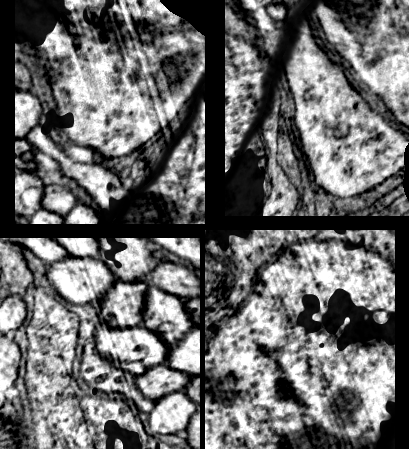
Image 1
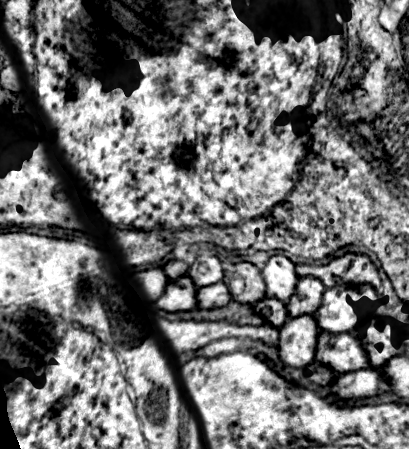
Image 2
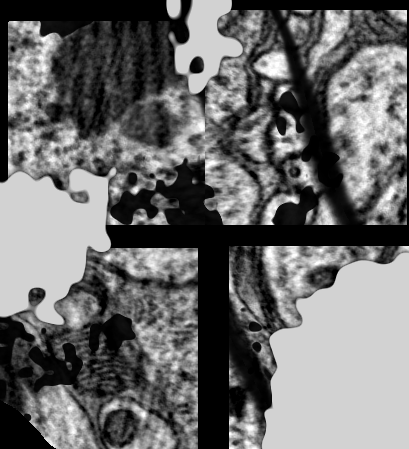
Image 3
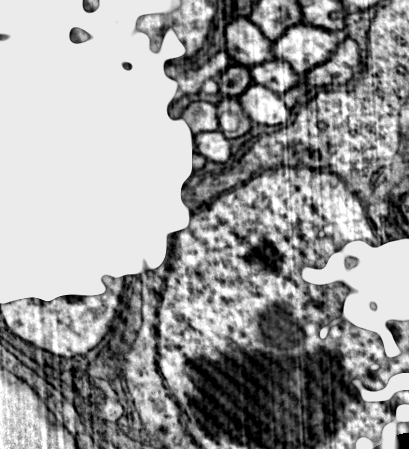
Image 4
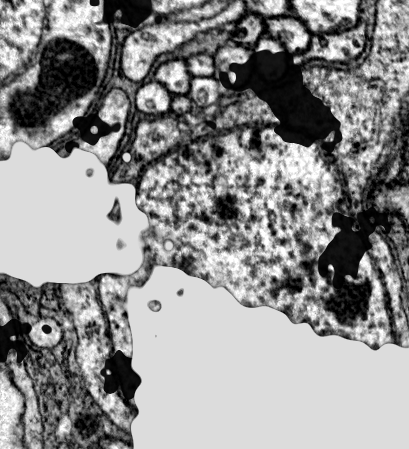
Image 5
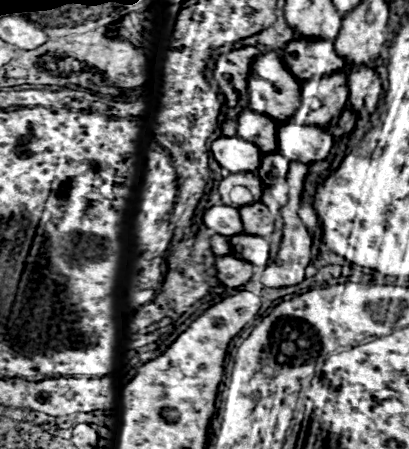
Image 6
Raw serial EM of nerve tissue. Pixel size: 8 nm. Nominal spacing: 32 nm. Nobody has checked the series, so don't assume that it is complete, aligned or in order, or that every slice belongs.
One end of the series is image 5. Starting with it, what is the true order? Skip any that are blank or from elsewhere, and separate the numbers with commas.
5, 2, 1, 6, 3, 4

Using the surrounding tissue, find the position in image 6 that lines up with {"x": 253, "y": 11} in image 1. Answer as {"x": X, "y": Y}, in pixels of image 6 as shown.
{"x": 206, "y": 224}

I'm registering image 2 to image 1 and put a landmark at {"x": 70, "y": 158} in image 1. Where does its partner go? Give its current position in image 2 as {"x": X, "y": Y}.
{"x": 226, "y": 337}

